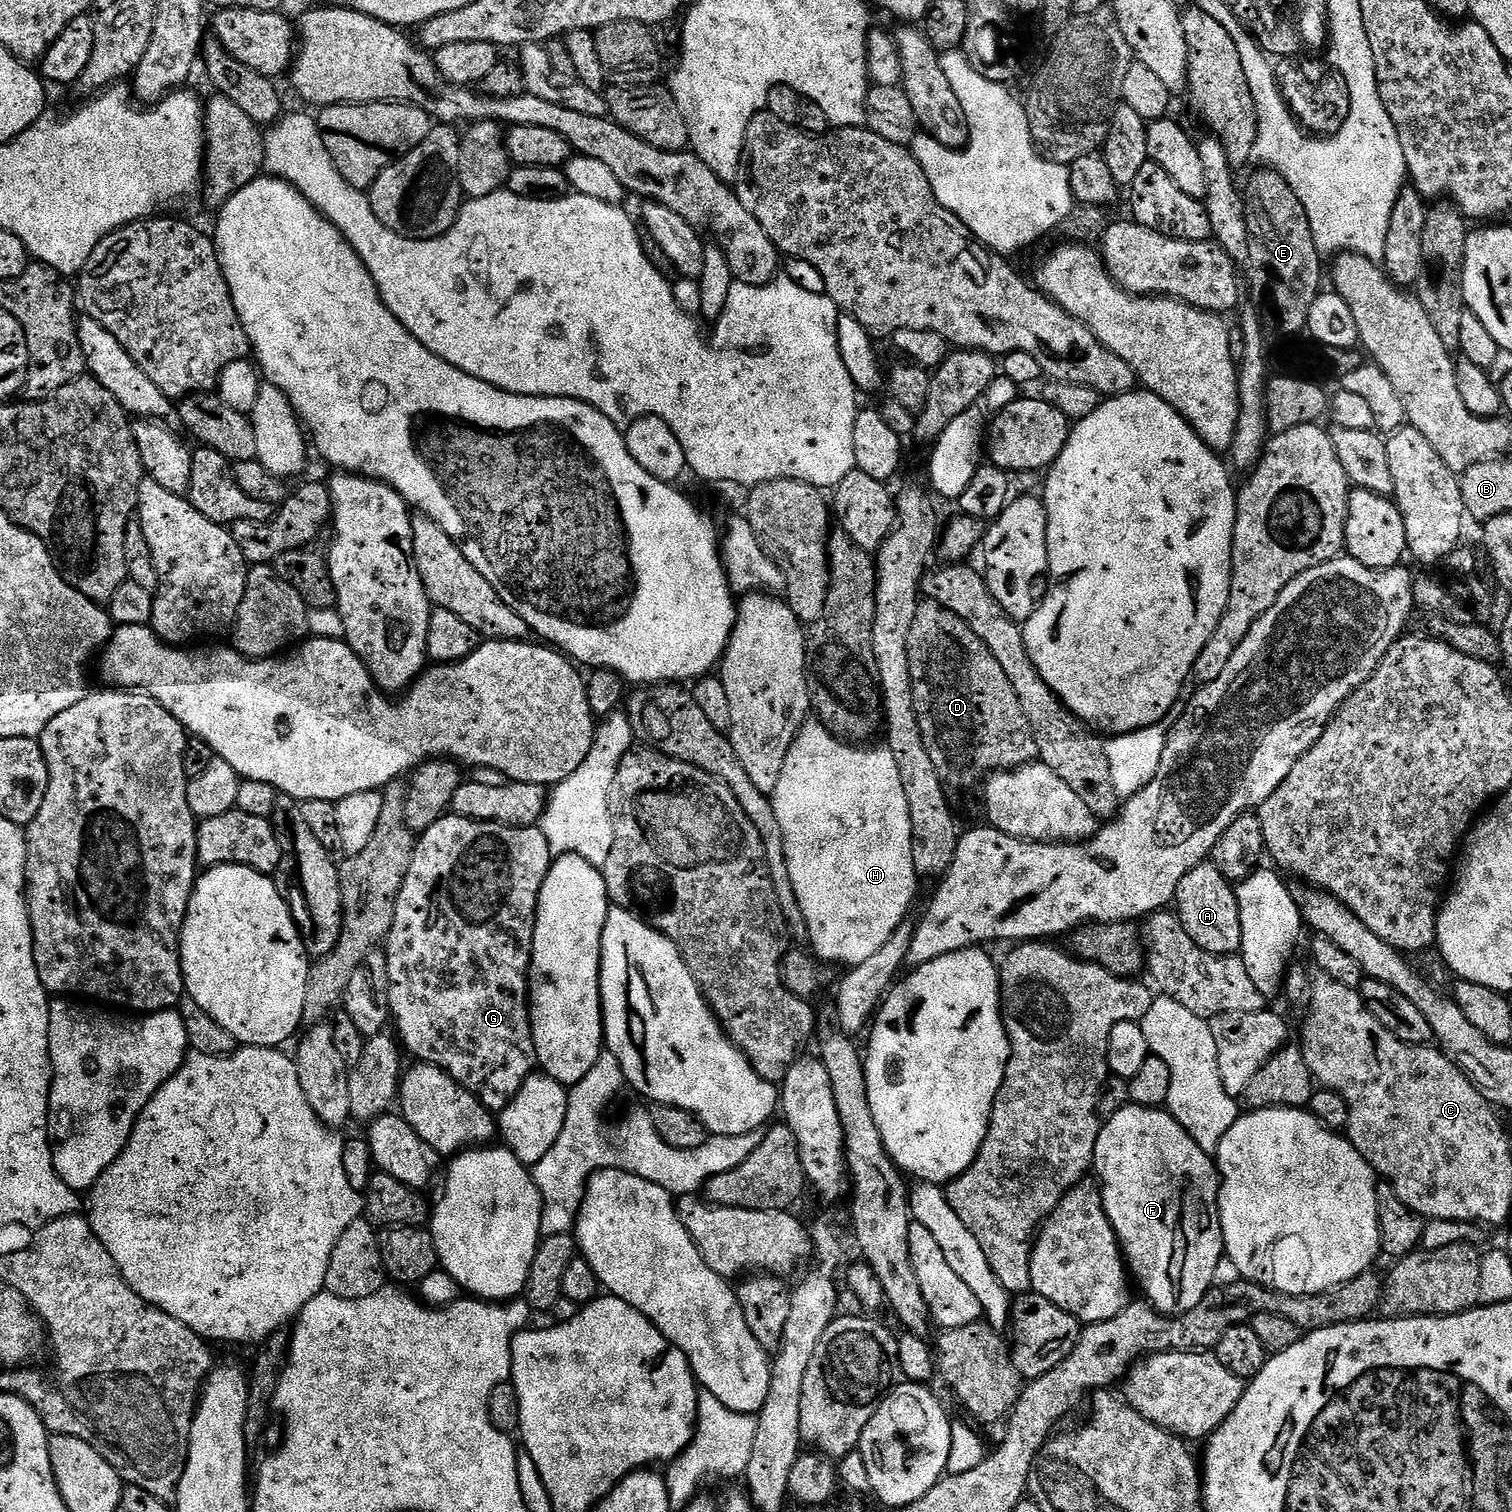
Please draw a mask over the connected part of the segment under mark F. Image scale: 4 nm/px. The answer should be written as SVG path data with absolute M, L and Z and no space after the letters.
M1131 1103L1128 1107L1118 1110L1118 1114L1109 1116L1103 1121L1096 1143L1094 1172L1095 1175L1100 1175L1100 1180L1098 1179L1100 1196L1104 1200L1104 1209L1110 1218L1110 1226L1116 1231L1127 1271L1135 1283L1136 1280L1140 1283L1140 1288L1144 1291L1142 1293L1143 1299L1152 1307L1157 1308L1163 1316L1181 1316L1194 1310L1194 1306L1198 1306L1198 1302L1202 1302L1208 1289L1213 1287L1214 1270L1217 1268L1218 1262L1225 1259L1226 1256L1224 1235L1220 1225L1220 1182L1215 1159L1209 1153L1204 1152L1202 1146L1198 1146L1198 1142L1194 1142L1194 1138L1190 1138L1190 1134L1186 1134L1186 1130L1182 1130L1180 1123L1167 1110L1164 1108L1140 1108L1137 1104Z

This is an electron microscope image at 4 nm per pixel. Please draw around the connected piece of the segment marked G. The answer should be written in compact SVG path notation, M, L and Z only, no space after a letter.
M445 814L434 826L419 833L414 850L414 858L410 862L410 870L406 870L406 878L402 882L402 890L398 894L396 913L392 929L386 941L386 955L390 970L390 1020L396 1024L395 1035L402 1045L403 1051L408 1052L419 1063L433 1064L441 1068L446 1075L454 1078L482 1106L492 1113L498 1114L522 1090L522 1082L537 1071L536 1047L532 1037L532 1014L528 1006L528 967L532 961L532 943L534 942L534 926L536 925L536 907L542 890L542 882L550 878L553 871L554 853L546 842L546 834L540 827L511 828L490 822L478 822L470 818Z

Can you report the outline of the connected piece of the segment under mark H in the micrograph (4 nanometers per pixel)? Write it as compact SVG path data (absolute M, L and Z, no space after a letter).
M809 719L800 728L788 753L786 766L782 766L782 778L778 778L778 786L770 794L774 814L782 825L782 834L786 838L786 866L790 866L790 882L794 882L794 894L798 894L798 906L802 908L802 915L809 930L807 943L811 951L825 965L851 966L866 962L871 958L898 930L898 926L905 923L908 907L916 896L918 877L914 870L912 857L912 827L910 826L910 806L906 806L906 790L902 790L902 778L898 778L898 762L894 762L894 754L886 746L868 748L872 746L857 746L852 742L845 742L830 734L830 730L821 725L819 719Z

